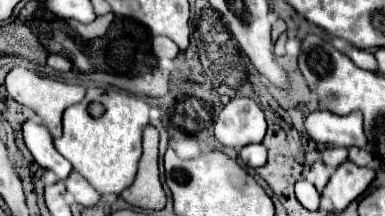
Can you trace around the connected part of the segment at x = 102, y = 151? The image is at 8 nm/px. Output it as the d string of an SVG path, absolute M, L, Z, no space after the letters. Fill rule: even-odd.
M88 88L86 98L64 112L64 134L54 140L54 146L100 194L120 194L136 178L142 156L142 126L148 124L148 112L150 106L140 96L112 88ZM92 102L100 102L104 108L96 118L88 112Z

